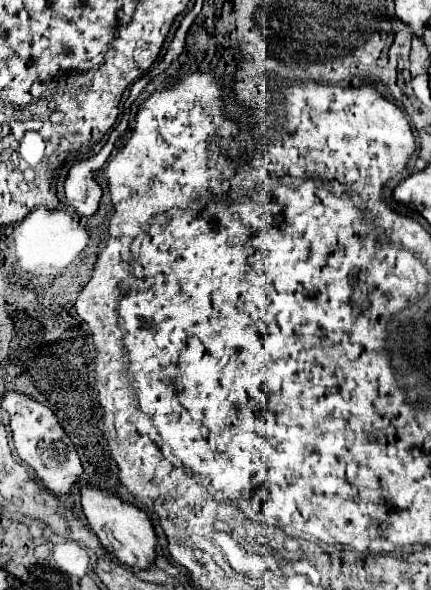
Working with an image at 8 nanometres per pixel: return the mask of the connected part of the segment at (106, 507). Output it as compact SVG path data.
M81 484L79 490L81 490L83 512L89 520L89 526L97 534L99 542L103 544L103 548L107 548L125 566L131 568L137 566L141 570L151 568L155 560L155 546L157 546L157 536L151 526L151 518L141 508L123 502L117 494L101 490L99 486Z

